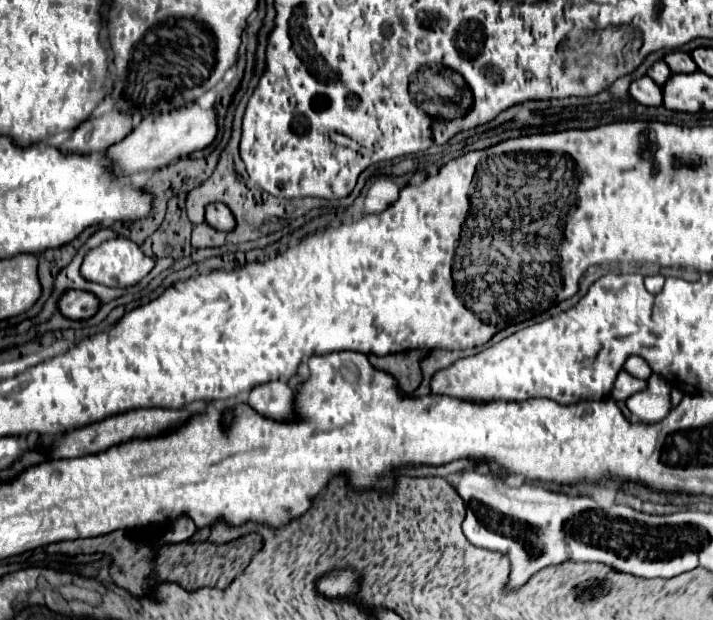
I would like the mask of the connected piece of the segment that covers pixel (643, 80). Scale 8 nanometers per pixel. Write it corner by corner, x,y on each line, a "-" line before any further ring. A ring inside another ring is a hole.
648,75
640,77
640,79
634,79
630,83
630,95
642,103
642,105
648,105
648,107
656,107
656,105
662,105
662,89
652,83
652,79

